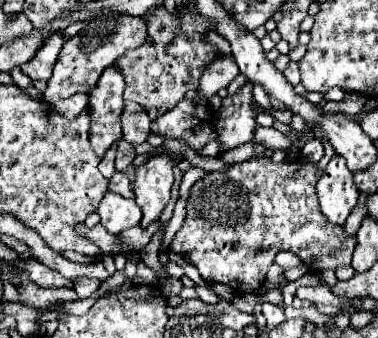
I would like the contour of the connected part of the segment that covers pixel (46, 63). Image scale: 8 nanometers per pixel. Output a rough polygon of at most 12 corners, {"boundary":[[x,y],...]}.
{"boundary":[[55,34],[21,66],[31,80],[49,80],[65,40]]}

